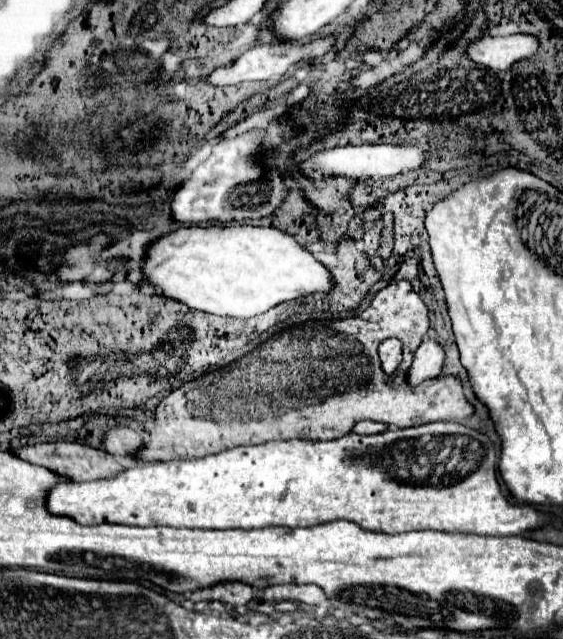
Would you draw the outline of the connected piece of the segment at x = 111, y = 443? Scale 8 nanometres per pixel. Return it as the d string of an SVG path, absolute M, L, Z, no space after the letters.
M110 427L102 437L102 449L114 457L126 457L142 445L142 437L130 427Z

